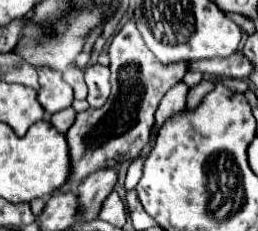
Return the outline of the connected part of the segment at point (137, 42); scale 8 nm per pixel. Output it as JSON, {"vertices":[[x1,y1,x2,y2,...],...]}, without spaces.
{"vertices":[[126,22,122,30,114,36,110,44,110,72,112,72,112,94,102,108,88,108,76,114,74,124,66,132,70,146,70,166,72,174,66,186,56,192,74,192,78,182,92,174,94,170,114,168,124,160,134,160,150,138,154,126,154,112,164,98,164,94,178,82,182,82,188,64,174,62,174,66,162,66,154,54,146,48,134,22]]}

